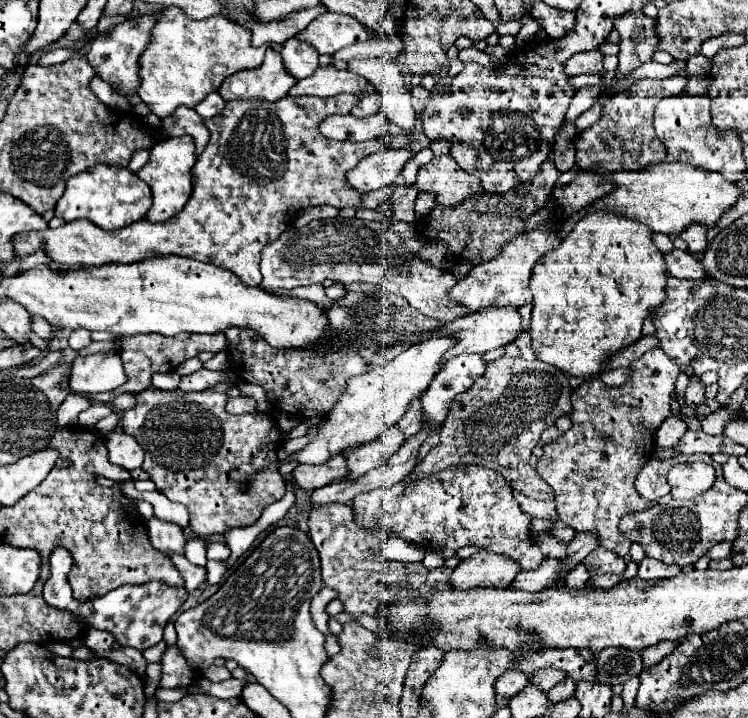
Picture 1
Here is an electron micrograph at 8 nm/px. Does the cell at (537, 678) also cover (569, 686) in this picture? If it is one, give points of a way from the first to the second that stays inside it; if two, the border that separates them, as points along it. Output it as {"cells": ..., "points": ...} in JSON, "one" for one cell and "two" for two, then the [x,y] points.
{"cells":"two","points":[[547,694],[553,687],[555,687],[555,685],[557,685],[557,683],[559,683],[559,681],[565,679],[566,676]]}

